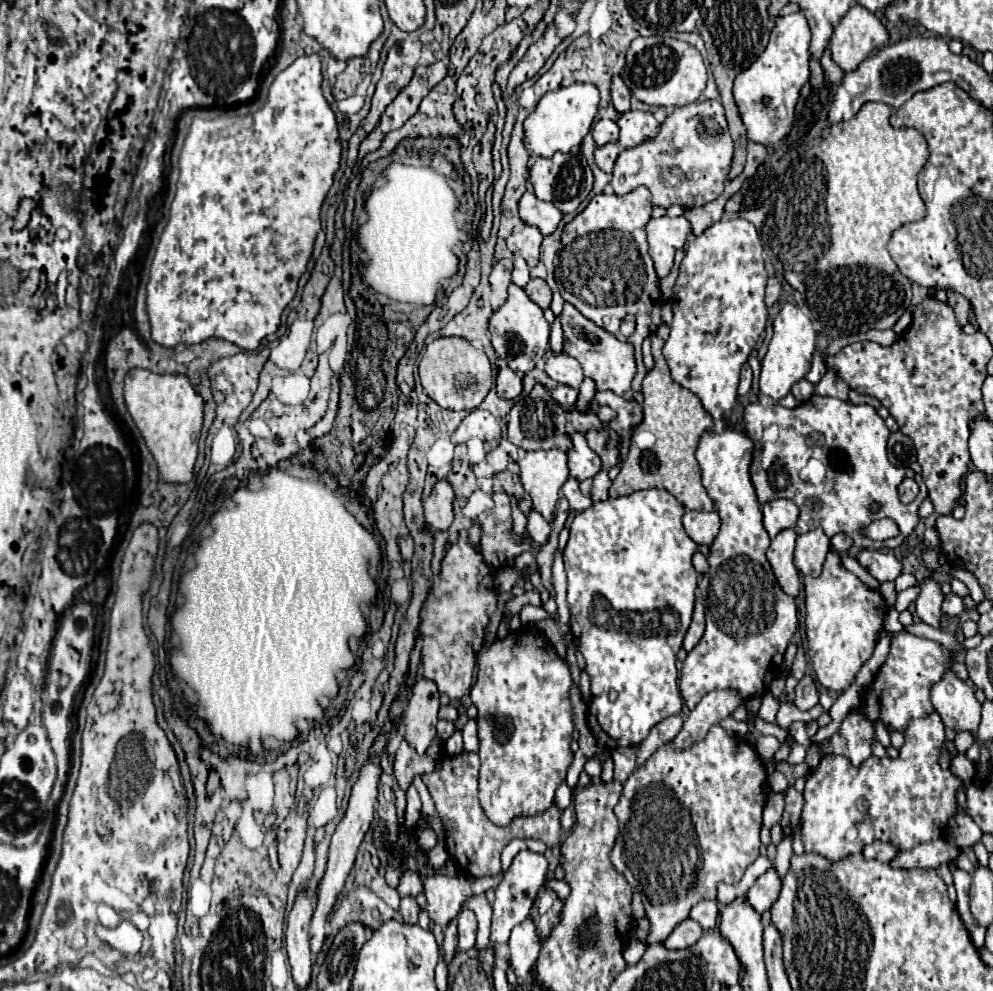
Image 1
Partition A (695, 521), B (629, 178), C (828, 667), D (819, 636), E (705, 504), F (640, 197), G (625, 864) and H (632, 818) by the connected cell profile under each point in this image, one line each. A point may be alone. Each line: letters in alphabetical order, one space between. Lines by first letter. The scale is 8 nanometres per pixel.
A
B
C D
E
F
G H

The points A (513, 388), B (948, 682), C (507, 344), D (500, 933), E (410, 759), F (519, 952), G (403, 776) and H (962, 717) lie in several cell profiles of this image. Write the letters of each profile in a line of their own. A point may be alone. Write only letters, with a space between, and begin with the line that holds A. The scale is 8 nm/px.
A
B H
C
D
E G
F

